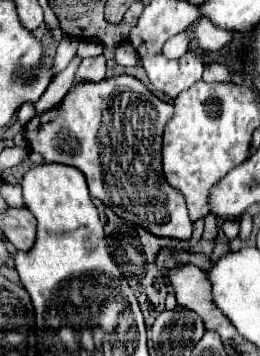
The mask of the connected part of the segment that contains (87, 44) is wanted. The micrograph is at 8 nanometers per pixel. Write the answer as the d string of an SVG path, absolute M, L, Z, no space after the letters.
M81 41L76 55L81 58L96 57L103 53L104 46L97 41Z

